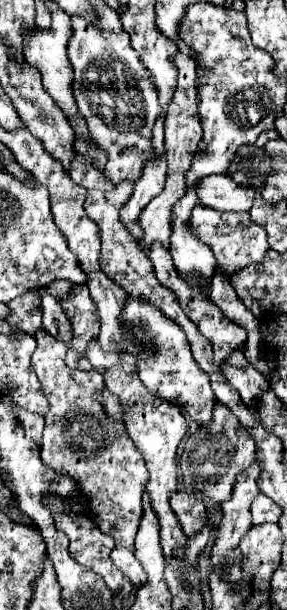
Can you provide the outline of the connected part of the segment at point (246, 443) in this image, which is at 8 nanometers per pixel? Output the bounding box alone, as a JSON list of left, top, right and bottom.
[180,402,254,504]

